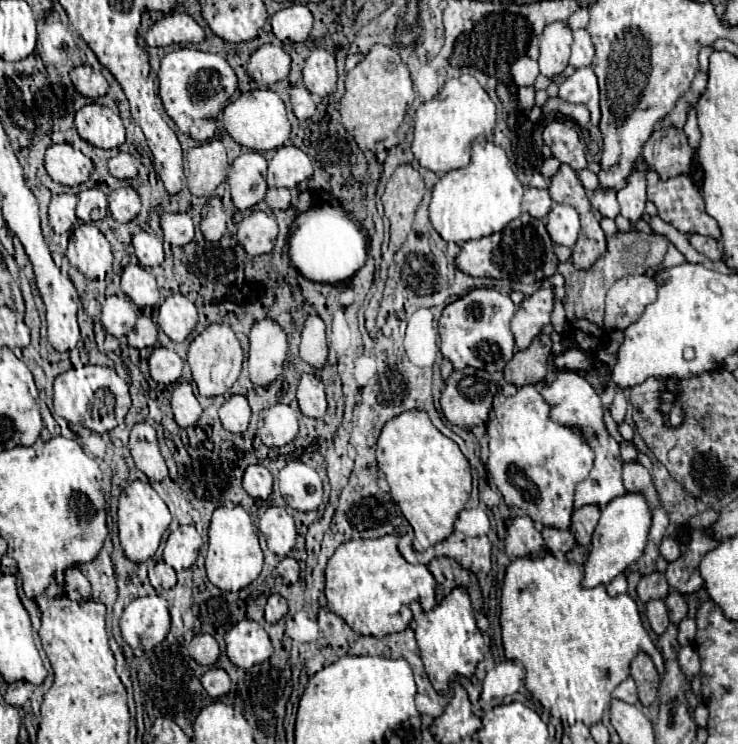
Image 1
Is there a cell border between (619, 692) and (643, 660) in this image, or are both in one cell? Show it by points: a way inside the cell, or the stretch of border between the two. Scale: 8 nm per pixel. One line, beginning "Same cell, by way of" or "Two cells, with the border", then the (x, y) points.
Two cells, with the border (631, 676), (637, 685), (639, 705)

